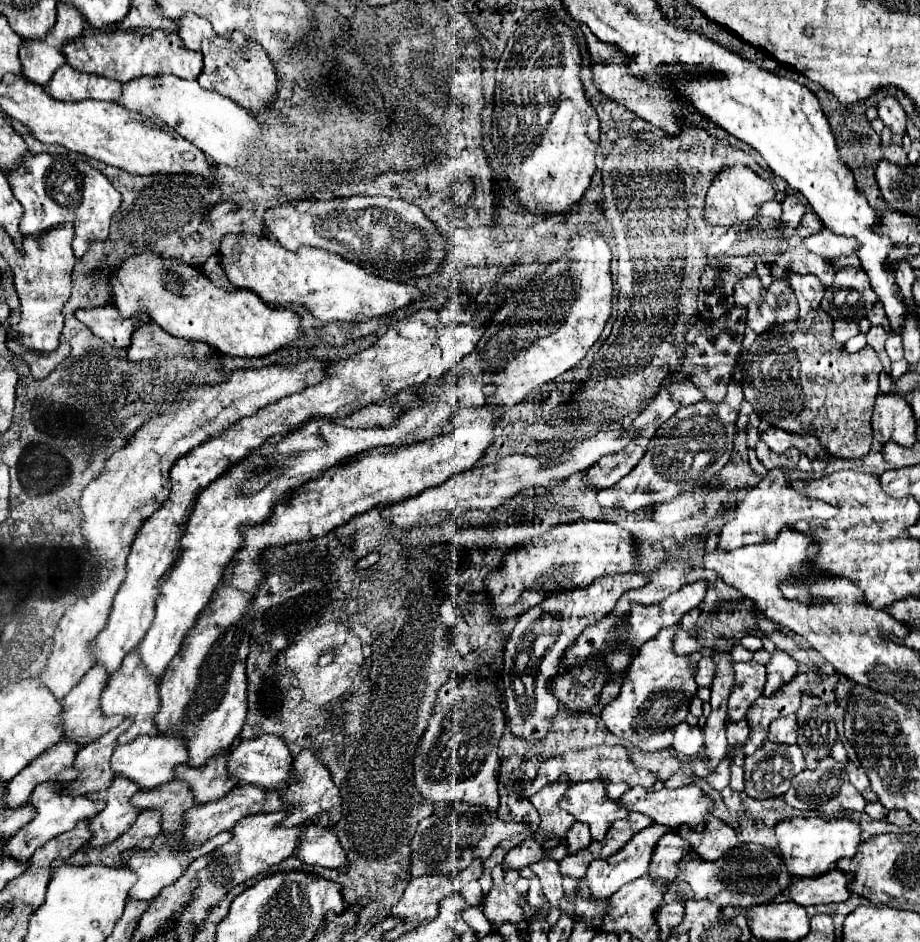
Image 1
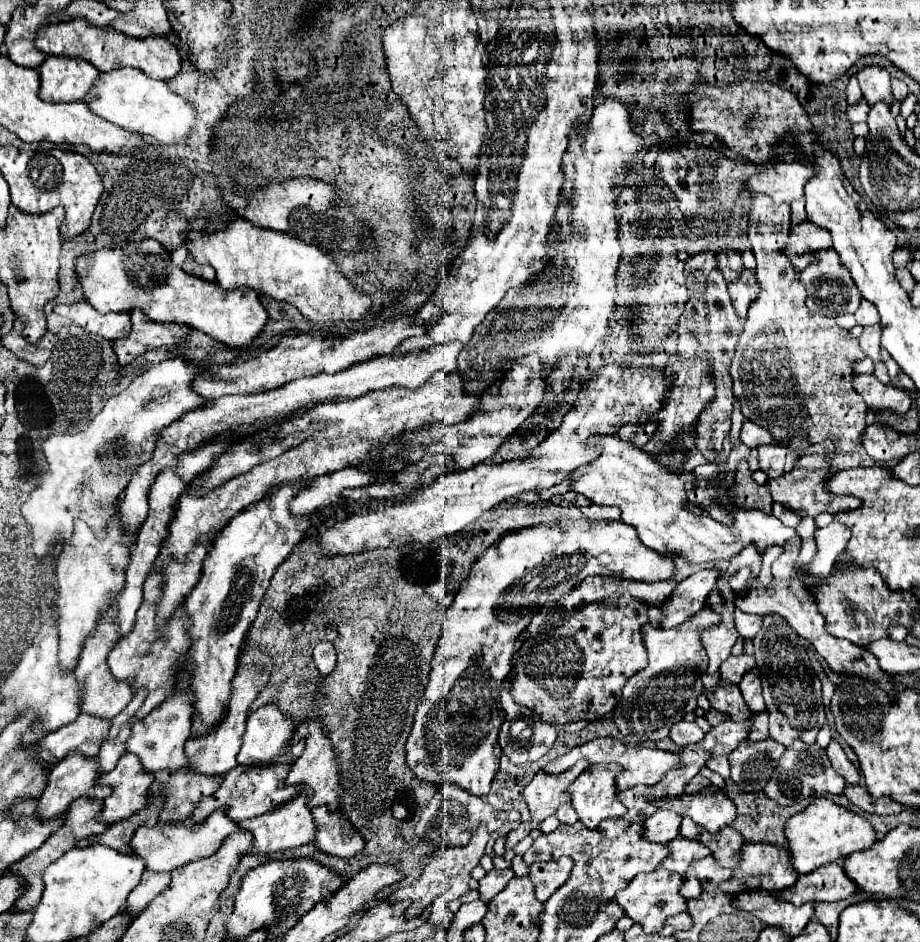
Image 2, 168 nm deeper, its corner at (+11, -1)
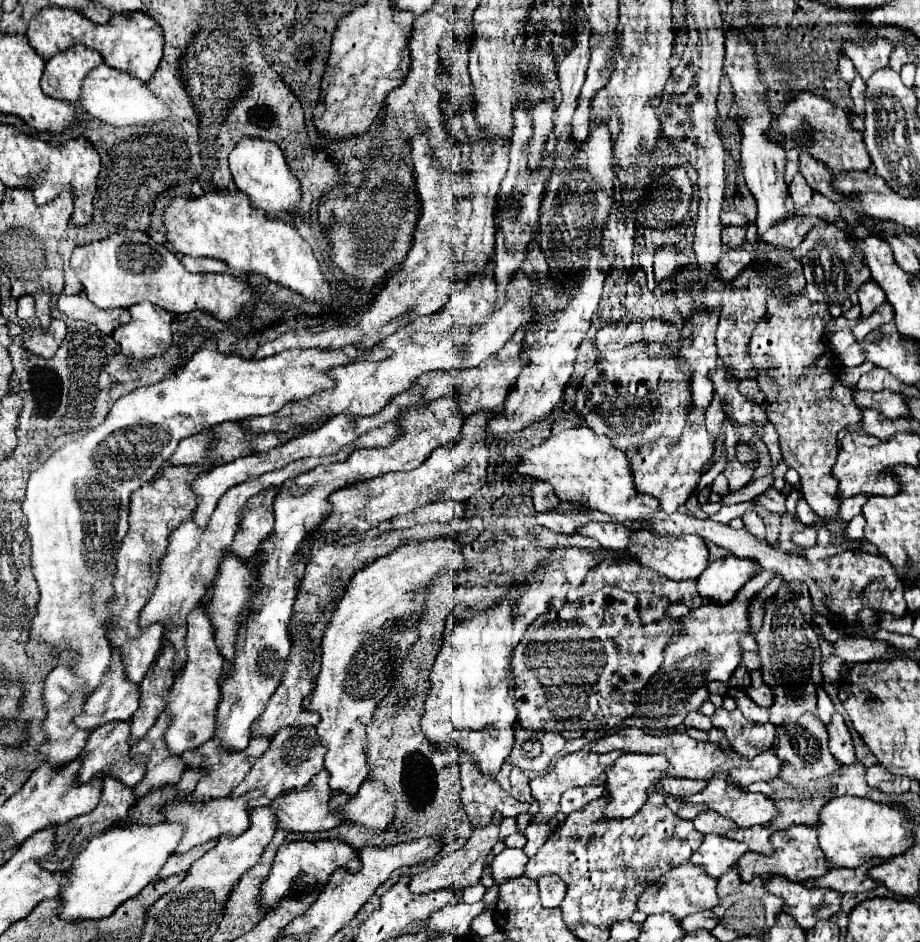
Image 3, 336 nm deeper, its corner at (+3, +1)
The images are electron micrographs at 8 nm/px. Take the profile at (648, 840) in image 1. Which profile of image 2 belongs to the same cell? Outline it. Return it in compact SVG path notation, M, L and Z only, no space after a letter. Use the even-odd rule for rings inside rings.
M657 809L651 817L643 821L643 827L645 827L643 835L651 843L669 843L679 835L679 823L681 823L681 817L675 815L673 811Z

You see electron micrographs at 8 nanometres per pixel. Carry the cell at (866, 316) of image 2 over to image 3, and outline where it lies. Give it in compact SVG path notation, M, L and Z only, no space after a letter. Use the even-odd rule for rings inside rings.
M867 279L859 287L859 305L861 305L863 317L869 317L869 313L873 313L873 309L877 309L877 305L881 305L881 301L885 299L887 299L885 291L873 279Z

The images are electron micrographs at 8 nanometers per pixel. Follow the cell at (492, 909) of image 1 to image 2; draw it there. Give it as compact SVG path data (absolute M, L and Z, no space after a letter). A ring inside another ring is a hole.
M493 869L489 871L481 881L479 881L479 899L483 903L489 903L493 899L493 895L501 893L505 889L505 885L513 879L513 871L511 869Z

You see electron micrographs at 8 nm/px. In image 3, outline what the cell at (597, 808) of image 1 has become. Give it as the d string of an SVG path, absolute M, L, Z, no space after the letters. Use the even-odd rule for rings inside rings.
M625 753L621 755L615 765L607 771L607 797L609 797L609 805L605 809L605 817L613 819L613 817L633 817L647 801L647 789L657 783L663 773L667 771L669 761L663 753L653 753L653 755L645 755L645 753Z

